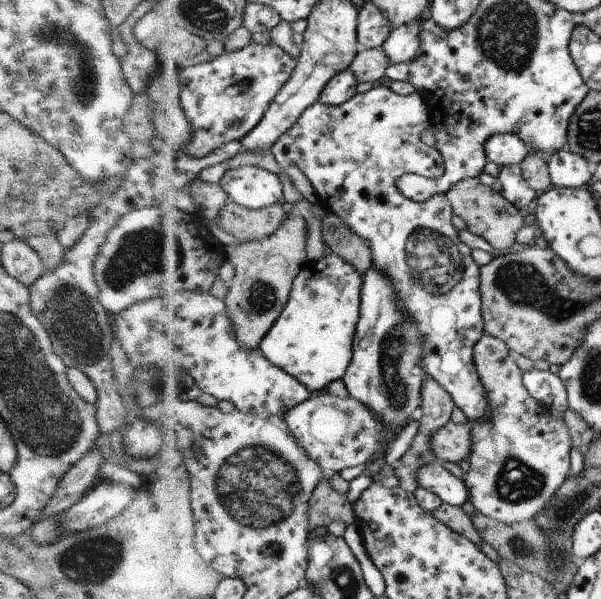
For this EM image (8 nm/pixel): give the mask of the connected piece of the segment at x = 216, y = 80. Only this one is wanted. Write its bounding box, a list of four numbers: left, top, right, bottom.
[180,43,298,159]

